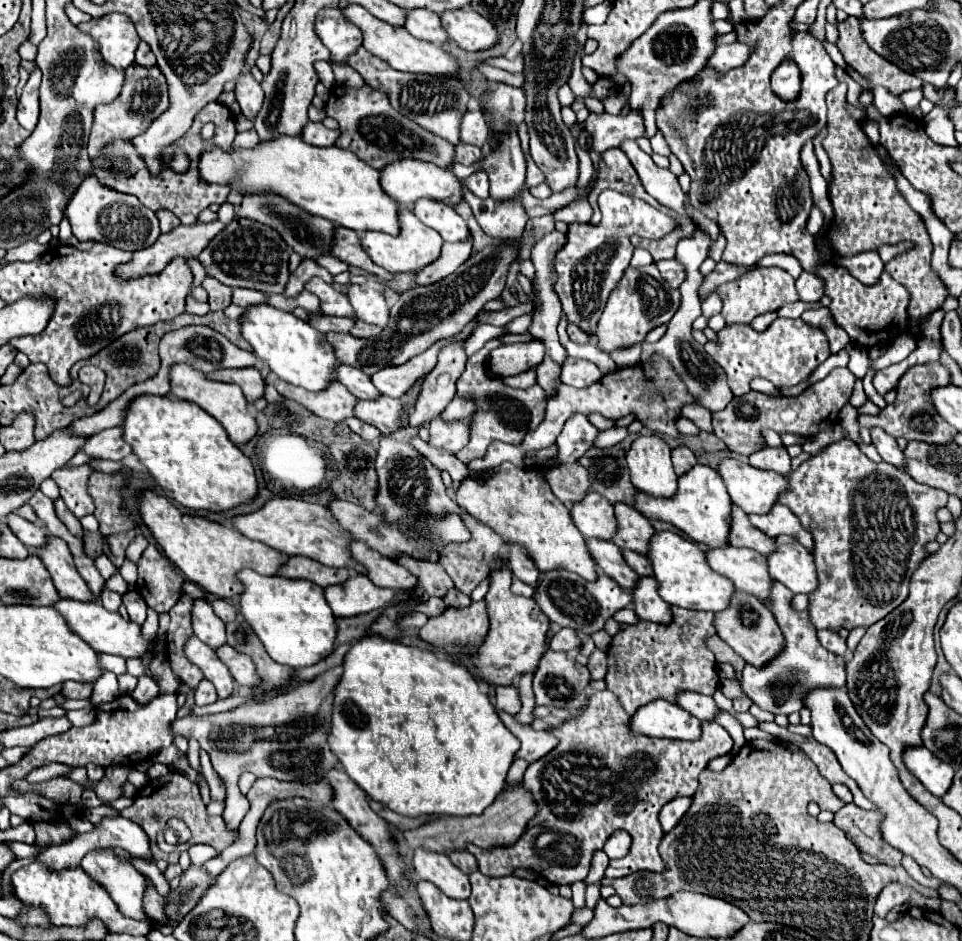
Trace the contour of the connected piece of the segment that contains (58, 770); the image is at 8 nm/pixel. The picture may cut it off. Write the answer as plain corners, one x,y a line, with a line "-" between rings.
46,764
46,766
38,768
36,772
30,772
30,776
26,780
28,782
48,782
52,778
68,776
70,772
72,772
72,768
66,766
66,764

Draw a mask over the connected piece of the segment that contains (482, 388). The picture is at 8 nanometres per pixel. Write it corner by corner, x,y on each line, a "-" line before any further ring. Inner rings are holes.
490,340
486,342
486,346
468,360
464,374
458,380
458,396
462,398
470,398
476,406
474,414
472,414
472,422
470,422
470,442
466,448
462,448
456,458
462,460
464,464
468,464
474,458
484,458
486,448
492,440
500,440
500,442
508,442
508,444
520,444
522,438
526,436
526,432
530,432
530,428
534,430
542,418
544,418
544,408
546,408
546,394
542,392
542,388
538,384
520,390
520,388
510,388
508,384
504,384
502,378
492,376
486,368
486,358
490,354
490,350
494,346
498,346
498,340
-
510,396
510,398
508,398
-
510,400
510,408
506,406
506,410
496,410
496,404
508,404

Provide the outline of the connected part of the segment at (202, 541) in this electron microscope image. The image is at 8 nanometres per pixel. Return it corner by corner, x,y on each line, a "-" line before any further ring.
142,490
138,494
138,512
154,540
164,550
166,558
170,558
172,564
176,564
190,582
202,586
206,592
218,598
232,598
242,592
242,584
236,578
238,570
252,568
254,572
272,576
286,560
282,552
258,540
250,540
234,528
222,526
204,516
180,512
168,498
156,494
154,490

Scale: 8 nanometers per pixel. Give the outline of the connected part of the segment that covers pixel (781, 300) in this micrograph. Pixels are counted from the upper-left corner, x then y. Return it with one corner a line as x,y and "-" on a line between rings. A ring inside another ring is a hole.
754,268
748,274
744,274
740,280
734,280
732,284
726,282
716,288
716,294
722,298
720,314
724,316
724,320
728,324
750,324
752,318
766,314
766,312
776,312
784,304
798,300
798,294
794,288
794,278
786,270
780,270
780,268
-
736,284
738,284
738,296
736,296

